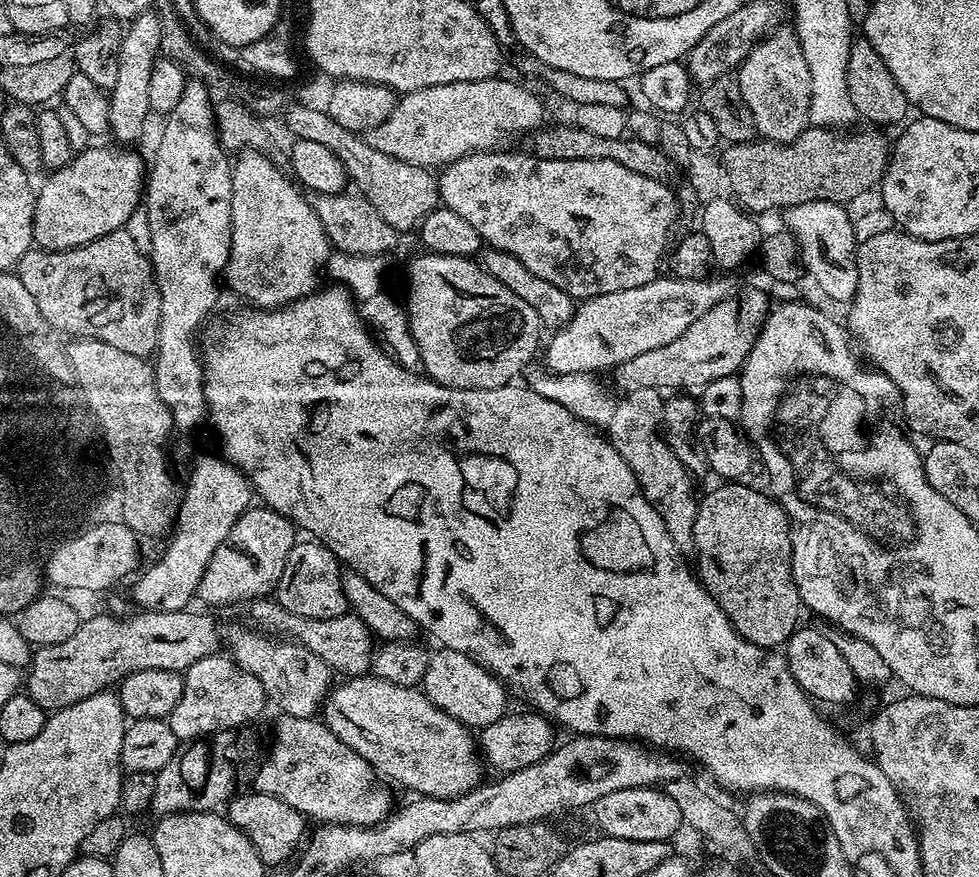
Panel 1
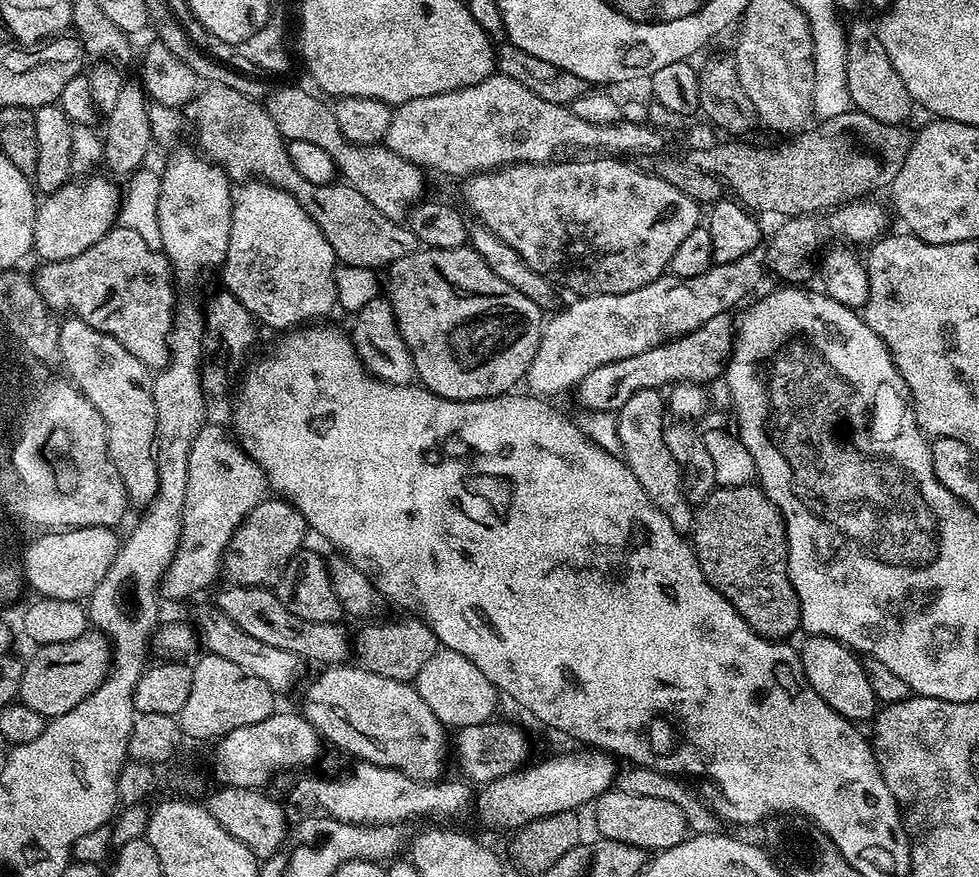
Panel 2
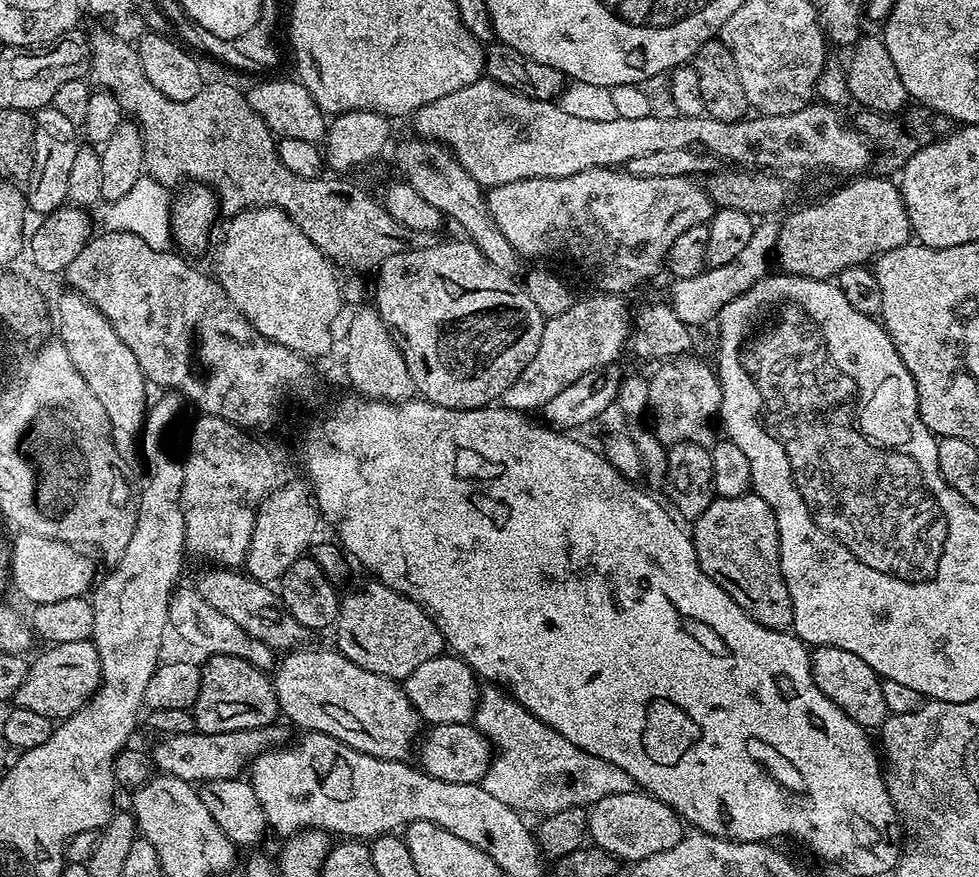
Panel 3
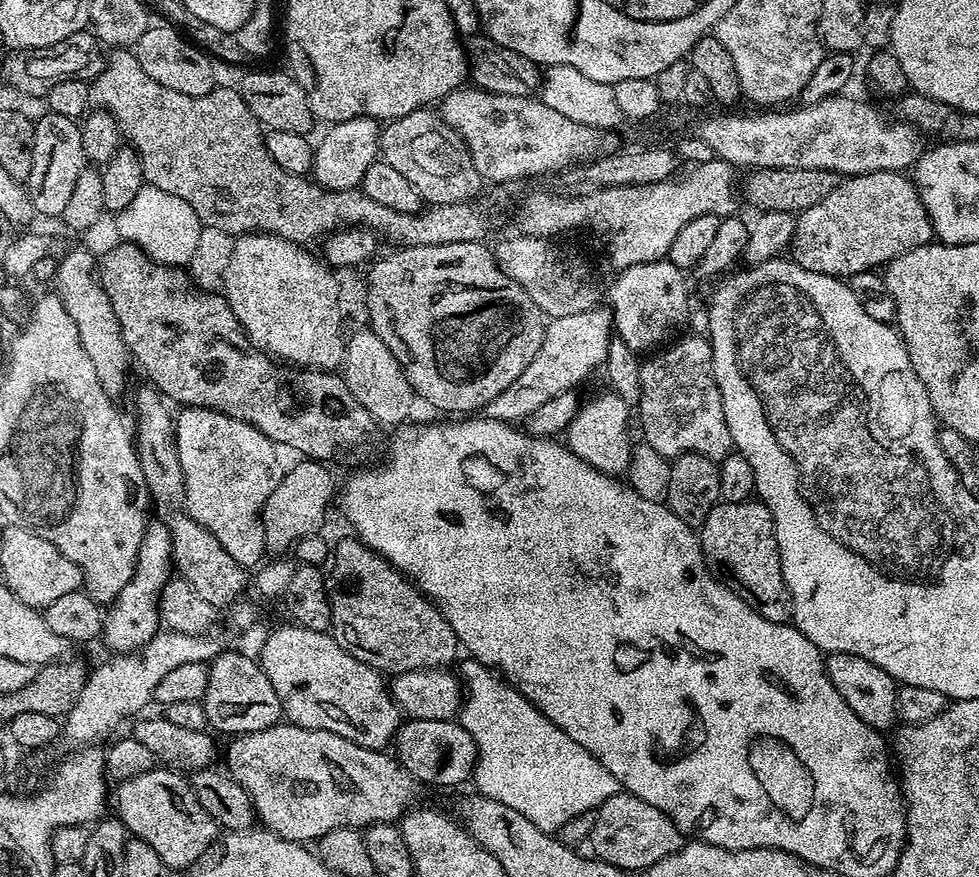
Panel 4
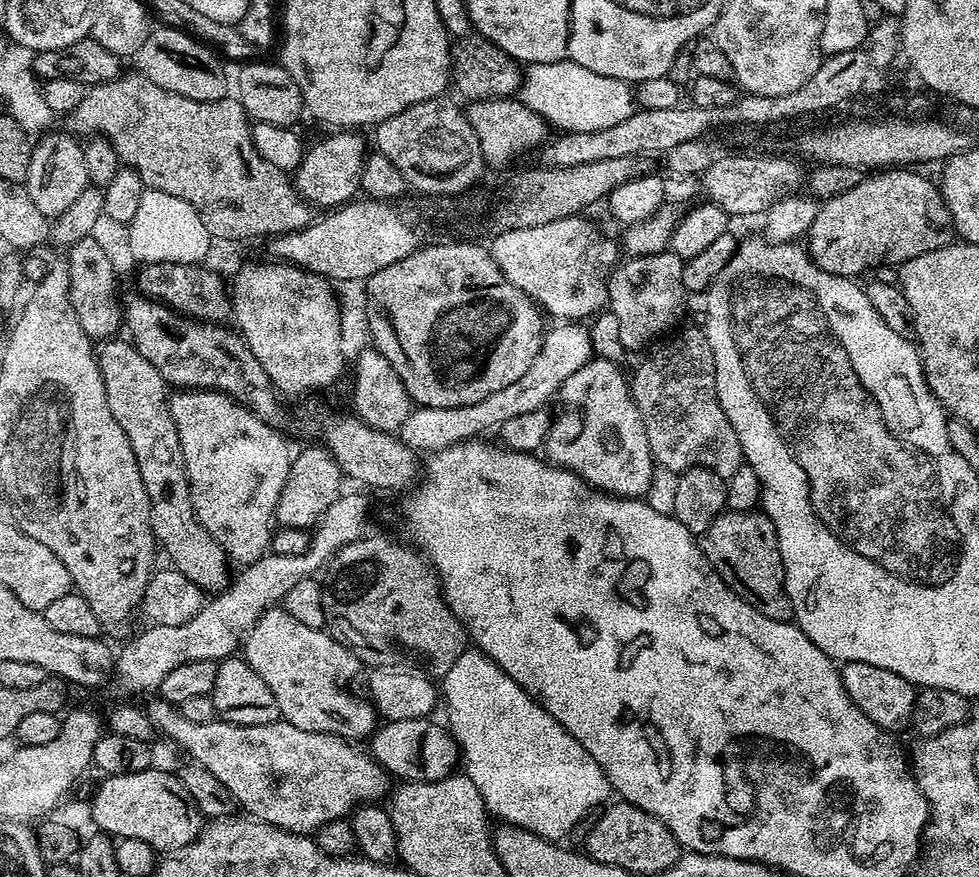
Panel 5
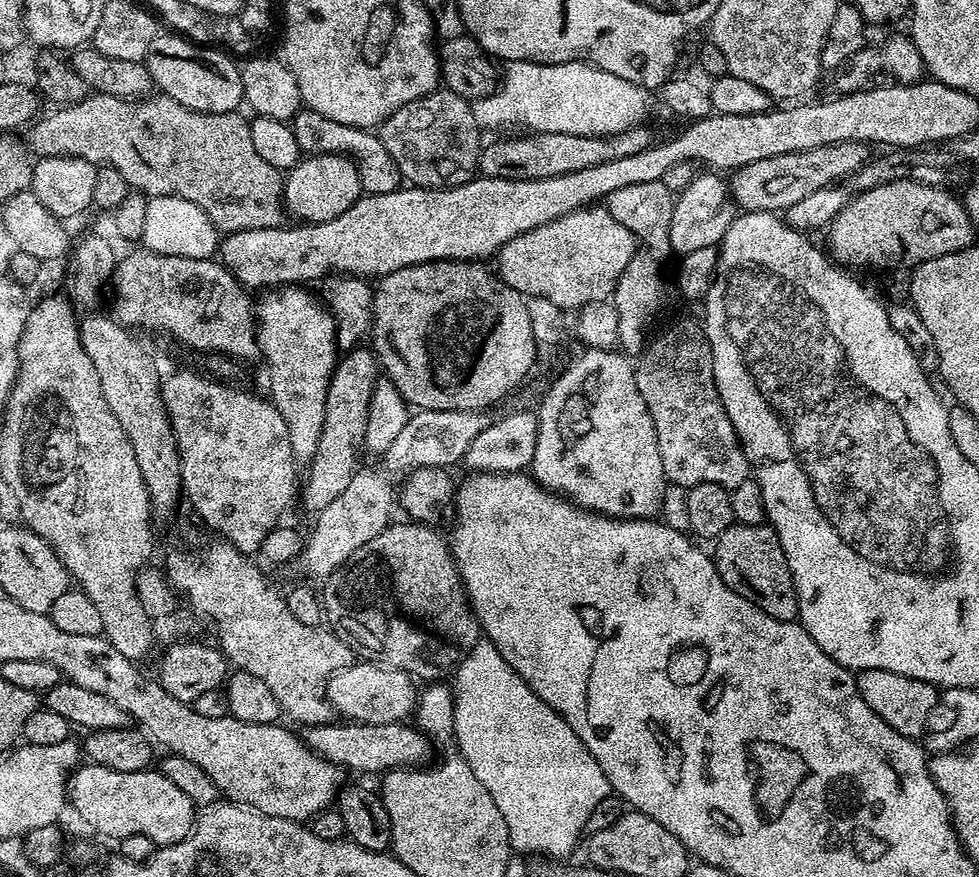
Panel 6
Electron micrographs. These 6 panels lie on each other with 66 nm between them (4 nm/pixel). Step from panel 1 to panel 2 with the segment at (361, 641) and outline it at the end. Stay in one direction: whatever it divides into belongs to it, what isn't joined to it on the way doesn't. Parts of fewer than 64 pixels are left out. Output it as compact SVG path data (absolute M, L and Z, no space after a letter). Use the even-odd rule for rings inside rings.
M243 584L227 586L216 596L215 607L238 630L246 630L253 638L258 638L270 646L278 646L278 650L290 650L290 654L298 654L301 660L320 664L316 666L335 666L343 664L350 656L350 632L343 628L343 623L310 622L298 618L298 614L290 614L279 596L271 587L245 588Z

